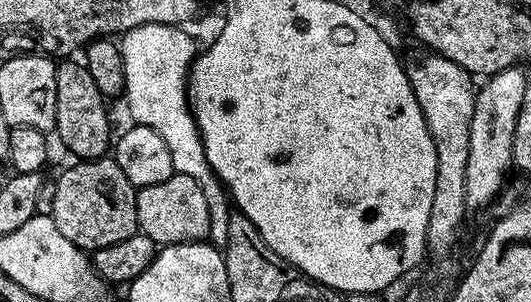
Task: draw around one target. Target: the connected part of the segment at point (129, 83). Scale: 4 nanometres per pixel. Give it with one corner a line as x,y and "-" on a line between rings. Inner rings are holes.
151,23
124,32
119,40
122,65
126,69
123,98
128,99
131,122
154,129
154,133
159,133
162,141
166,141
176,174
194,177
194,181
198,181
210,209
208,239
213,244
223,245
228,236
230,195
206,161
204,142
196,118
192,115
188,98
188,72
192,70
192,61
198,54
198,46
196,47
195,41
184,31
187,30
183,26

